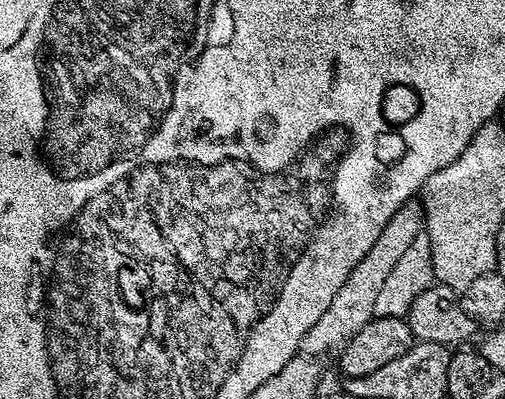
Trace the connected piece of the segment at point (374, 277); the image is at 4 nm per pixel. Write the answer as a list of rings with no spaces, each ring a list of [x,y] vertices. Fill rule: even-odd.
[[[416,198],[407,200],[396,211],[394,218],[390,218],[390,222],[386,222],[386,230],[382,230],[382,234],[378,234],[378,242],[374,242],[374,246],[370,246],[370,252],[366,254],[366,258],[362,258],[362,262],[358,262],[358,266],[354,266],[350,278],[346,278],[346,282],[342,282],[342,290],[338,290],[338,294],[334,294],[334,302],[330,302],[330,306],[326,306],[322,318],[318,318],[318,322],[314,322],[314,326],[310,326],[310,330],[306,330],[306,334],[300,340],[300,352],[320,354],[316,352],[328,352],[331,348],[336,350],[351,336],[358,334],[358,330],[362,330],[362,326],[366,326],[366,322],[370,322],[375,317],[374,302],[377,301],[377,295],[381,293],[390,270],[397,265],[398,258],[409,249],[410,242],[423,232],[424,205]]]

